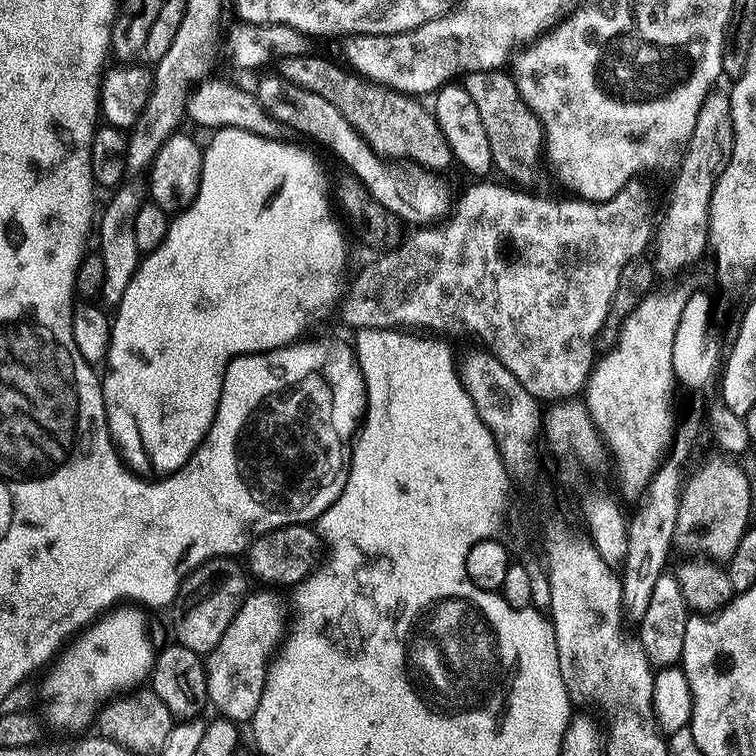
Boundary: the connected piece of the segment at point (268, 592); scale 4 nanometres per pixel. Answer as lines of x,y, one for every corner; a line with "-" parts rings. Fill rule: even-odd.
261,589
252,595
249,593
241,601
234,621
205,659
209,703
215,706
221,717
237,724
249,723
258,708
272,664
270,656
281,647
288,628
281,596
275,593
275,589

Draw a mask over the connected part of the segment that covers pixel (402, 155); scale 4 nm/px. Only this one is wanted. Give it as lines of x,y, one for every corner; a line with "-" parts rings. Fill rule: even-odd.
303,54
286,57
279,61
278,67
288,84
312,91
330,102
347,127
352,132
356,131
380,155
377,157
388,162
417,164
429,170
453,167
452,147
446,142
431,107
423,99
387,88
385,84
374,80
367,80
343,63
335,64
324,56

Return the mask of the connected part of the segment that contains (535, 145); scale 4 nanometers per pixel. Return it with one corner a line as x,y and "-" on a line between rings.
499,68
470,72
463,85
466,94
470,94
474,101
478,114
482,114
482,126
486,130
486,139
490,142
493,169
497,173
500,171
505,176
503,179
513,185
528,186
526,184
536,176
540,156
542,160
546,152
544,125
522,98
515,79
506,73

